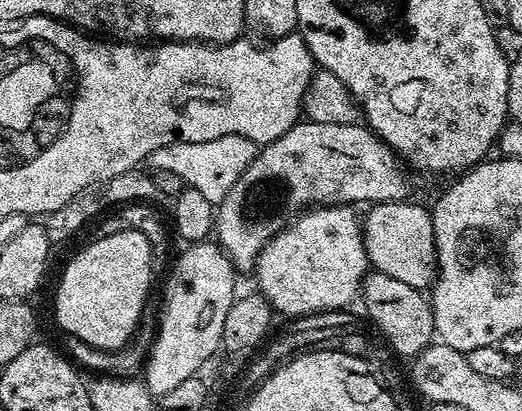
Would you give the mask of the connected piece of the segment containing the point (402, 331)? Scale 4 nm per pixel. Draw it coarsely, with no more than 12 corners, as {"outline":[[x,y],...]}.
{"outline":[[373,271],[361,282],[364,316],[412,359],[434,344],[422,290]]}

